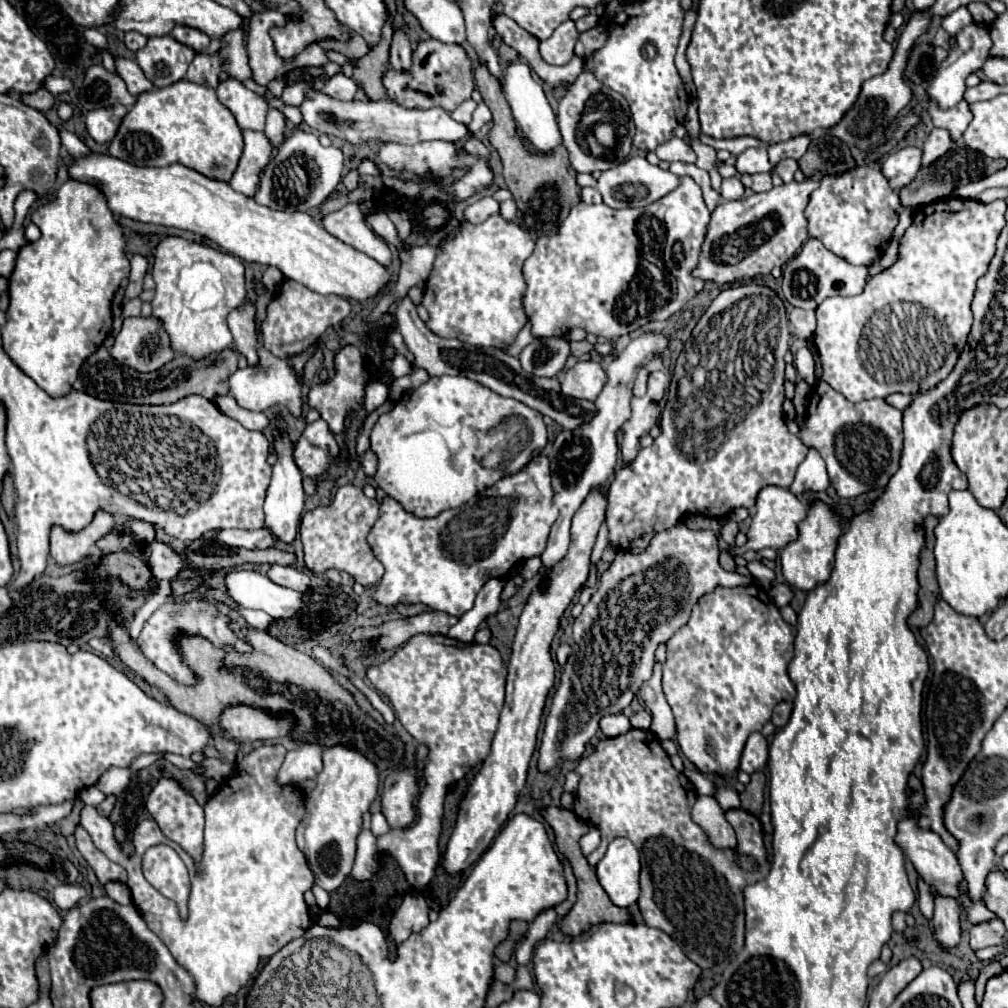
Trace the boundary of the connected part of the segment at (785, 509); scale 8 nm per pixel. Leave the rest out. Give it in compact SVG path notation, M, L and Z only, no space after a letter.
M765 486L757 496L755 516L753 516L749 532L747 532L747 544L741 548L734 548L733 552L731 549L730 555L734 558L747 550L758 551L761 548L783 550L791 540L797 538L797 522L805 520L805 516L807 516L807 508L797 500L797 496L793 492L789 492L787 488L779 488L779 486Z

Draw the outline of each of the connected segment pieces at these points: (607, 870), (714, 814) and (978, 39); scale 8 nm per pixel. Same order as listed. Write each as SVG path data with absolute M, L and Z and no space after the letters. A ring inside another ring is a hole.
M615 838L603 860L597 866L597 880L603 886L603 890L607 892L607 896L611 898L611 902L619 908L629 908L633 902L637 902L639 898L639 852L637 848L631 844L631 840L627 838Z
M699 796L693 810L693 820L709 834L711 842L721 848L735 846L735 832L731 824L725 820L725 814L713 796Z
M971 22L969 26L961 28L955 36L953 36L953 46L949 46L947 50L947 58L941 62L941 66L937 68L937 74L933 78L933 82L929 84L929 88L925 90L925 100L935 102L939 108L947 110L953 108L957 102L963 100L965 94L965 78L977 70L983 68L985 60L991 56L991 36L989 36L989 28L983 22Z

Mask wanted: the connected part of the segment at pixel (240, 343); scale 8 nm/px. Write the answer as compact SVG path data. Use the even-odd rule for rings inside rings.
M243 302L237 310L233 310L227 318L229 330L235 340L235 348L239 354L247 358L249 364L257 364L257 326L255 326L255 306L251 302Z

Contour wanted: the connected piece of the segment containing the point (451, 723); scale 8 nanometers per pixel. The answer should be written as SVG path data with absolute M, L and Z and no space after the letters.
M431 634L413 636L397 648L389 660L367 668L367 678L389 698L405 730L429 748L429 764L425 768L427 785L418 798L416 824L392 829L377 838L378 852L396 859L415 890L415 898L431 882L439 864L439 838L449 784L461 780L471 768L485 760L491 750L491 740L503 708L505 674L507 668L495 646L465 644Z

